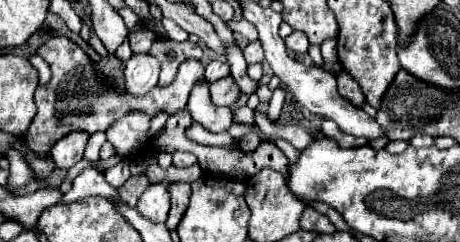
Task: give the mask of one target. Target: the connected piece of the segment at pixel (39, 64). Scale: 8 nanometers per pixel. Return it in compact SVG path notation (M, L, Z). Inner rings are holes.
M33 53L33 55L29 55L27 57L29 59L29 63L37 69L37 73L39 73L39 83L41 85L45 85L47 81L49 81L49 77L51 77L51 71L49 71L49 65L37 55L37 53Z

